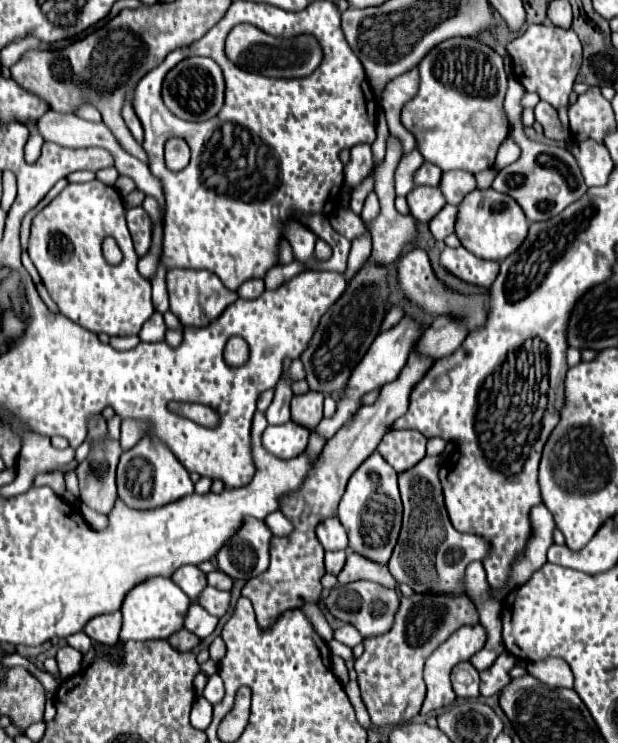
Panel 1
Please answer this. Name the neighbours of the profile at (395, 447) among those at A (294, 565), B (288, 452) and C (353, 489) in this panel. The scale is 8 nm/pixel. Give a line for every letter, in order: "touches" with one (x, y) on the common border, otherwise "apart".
A: touches (381, 440)
B: apart
C: touches (387, 461)

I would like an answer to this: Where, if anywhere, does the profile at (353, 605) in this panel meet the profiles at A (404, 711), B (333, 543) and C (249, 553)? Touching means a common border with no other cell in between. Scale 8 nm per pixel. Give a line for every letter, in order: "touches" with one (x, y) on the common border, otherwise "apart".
A: touches (393, 623)
B: apart
C: apart

